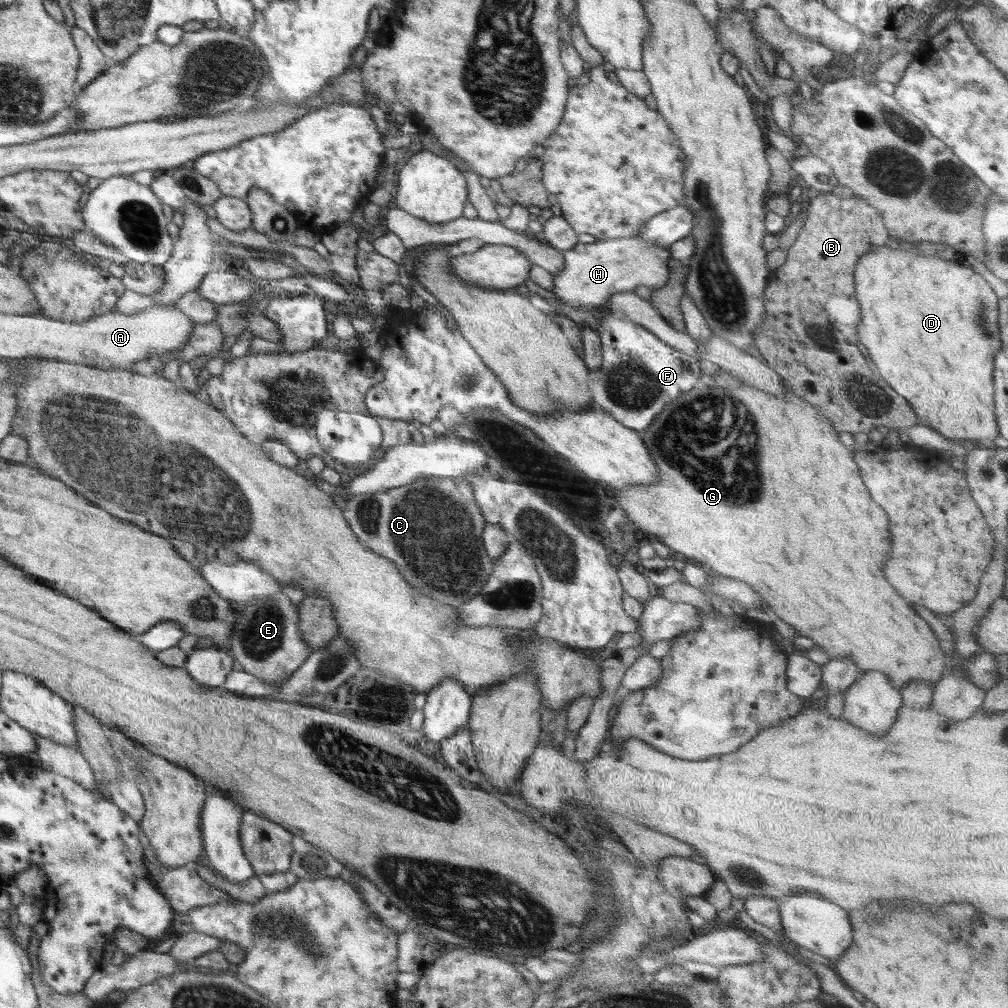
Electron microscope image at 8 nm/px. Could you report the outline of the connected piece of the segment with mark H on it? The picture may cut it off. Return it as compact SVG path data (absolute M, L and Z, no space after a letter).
M631 236L631 237L601 239L592 244L589 243L584 244L578 242L571 249L563 251L563 257L564 257L565 266L563 266L563 269L559 270L557 274L553 275L553 289L550 291L556 294L556 298L558 298L560 302L563 302L564 306L568 306L568 308L573 307L574 310L590 311L598 314L598 307L602 306L602 304L607 302L610 296L612 295L618 293L625 293L626 291L634 291L635 288L638 288L638 286L648 286L652 290L659 289L662 288L669 279L669 266L667 264L669 263L670 256L669 256L668 248L664 248L662 245L654 246L651 242L648 242L646 239L643 239L642 237Z

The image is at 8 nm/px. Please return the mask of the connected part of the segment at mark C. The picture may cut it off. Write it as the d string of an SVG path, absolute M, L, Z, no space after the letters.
M420 477L382 492L352 495L342 501L341 509L356 538L376 554L390 558L398 566L402 578L406 578L406 582L410 582L414 590L428 598L460 608L482 590L493 571L494 560L488 556L483 545L483 530L487 523L475 501L472 487L463 477Z

